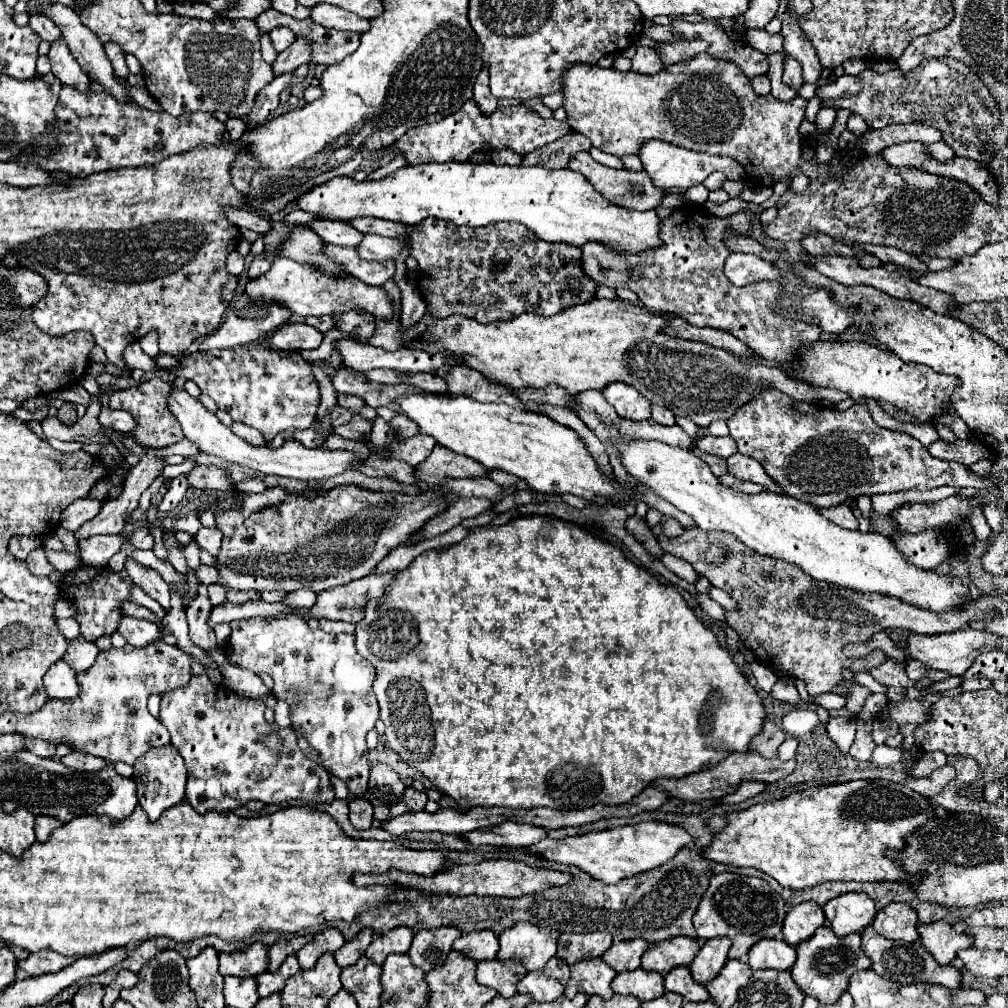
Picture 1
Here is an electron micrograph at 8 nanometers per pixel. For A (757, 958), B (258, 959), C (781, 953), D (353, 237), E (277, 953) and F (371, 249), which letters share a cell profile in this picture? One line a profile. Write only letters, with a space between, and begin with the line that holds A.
A C
B
D
E
F

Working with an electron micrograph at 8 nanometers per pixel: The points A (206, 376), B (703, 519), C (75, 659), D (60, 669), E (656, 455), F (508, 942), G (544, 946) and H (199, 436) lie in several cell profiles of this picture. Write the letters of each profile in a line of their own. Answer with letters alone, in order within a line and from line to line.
A
B E
C
D
F G
H

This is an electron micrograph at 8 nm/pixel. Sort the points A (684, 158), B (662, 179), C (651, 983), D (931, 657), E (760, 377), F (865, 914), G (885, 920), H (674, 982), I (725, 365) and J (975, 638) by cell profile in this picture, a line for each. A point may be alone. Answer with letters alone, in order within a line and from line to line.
A B
C
D J
E I
F
G
H

